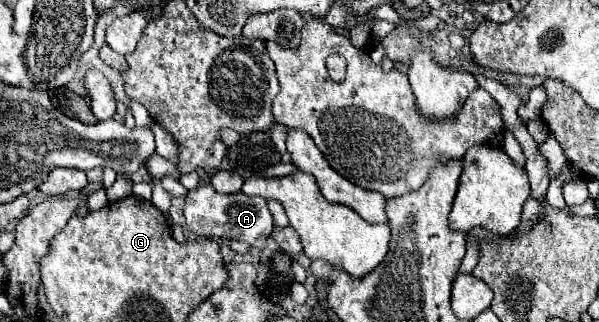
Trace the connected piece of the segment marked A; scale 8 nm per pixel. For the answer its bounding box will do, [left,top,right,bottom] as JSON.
[184,184,272,248]

